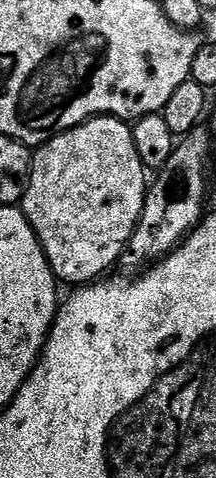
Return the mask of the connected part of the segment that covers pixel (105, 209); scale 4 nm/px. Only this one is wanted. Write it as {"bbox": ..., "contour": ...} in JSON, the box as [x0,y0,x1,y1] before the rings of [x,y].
{"bbox":[20,118,148,288],"contour":[[[92,118],[57,134],[33,151],[30,176],[26,179],[26,193],[22,196],[20,209],[30,221],[59,283],[71,282],[74,288],[93,283],[125,254],[126,243],[130,241],[134,226],[142,217],[142,208],[148,201],[146,174],[147,167],[142,165],[136,152],[134,131],[121,118]]]}

